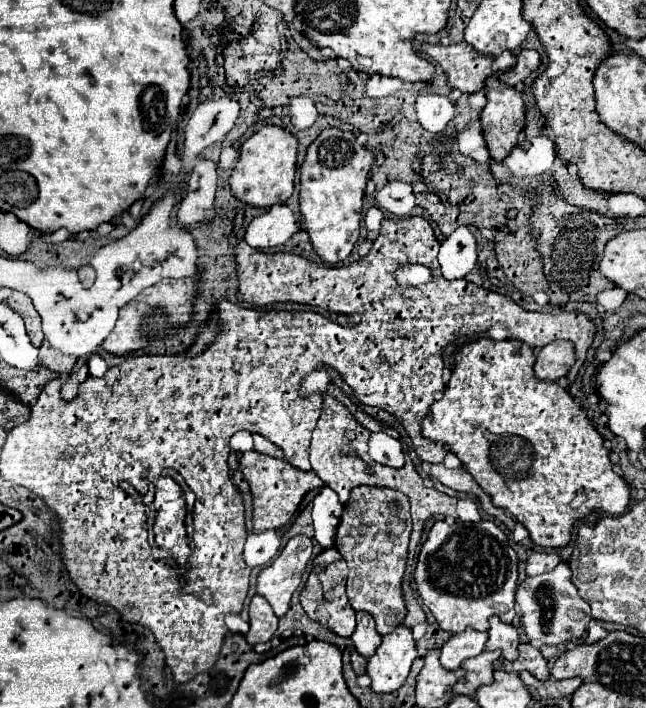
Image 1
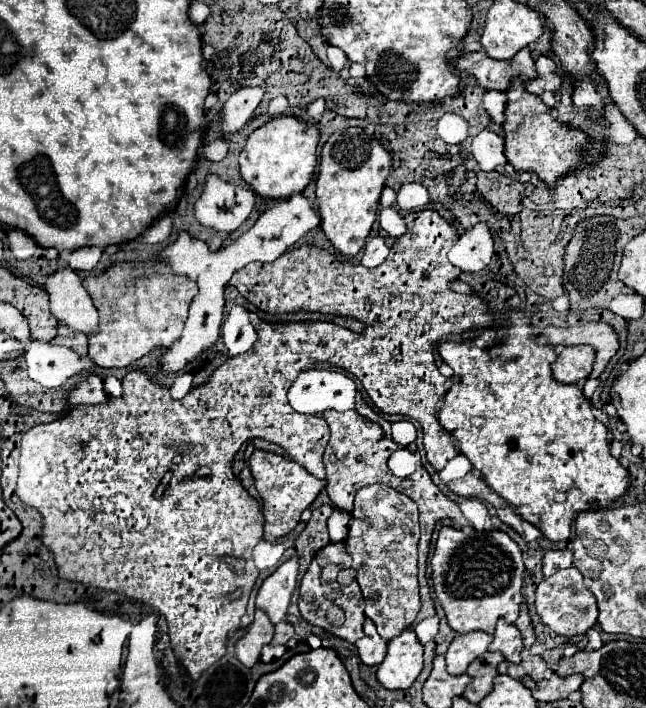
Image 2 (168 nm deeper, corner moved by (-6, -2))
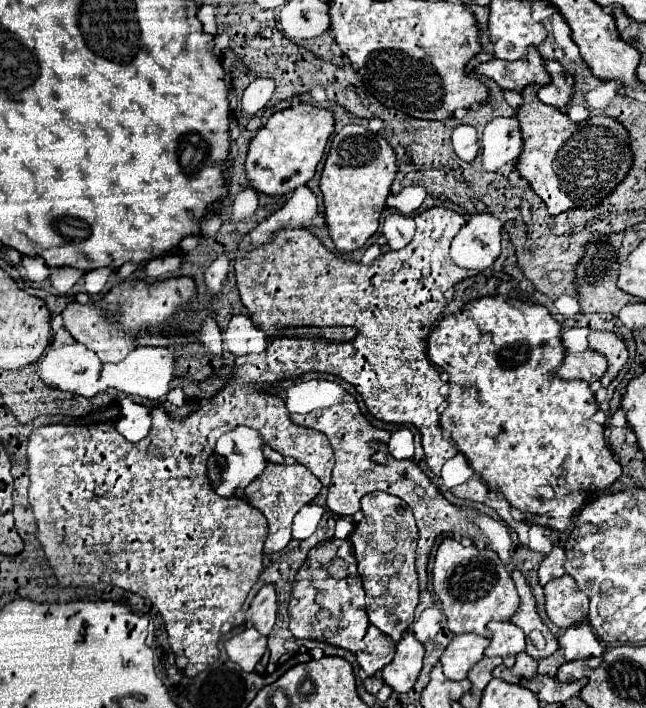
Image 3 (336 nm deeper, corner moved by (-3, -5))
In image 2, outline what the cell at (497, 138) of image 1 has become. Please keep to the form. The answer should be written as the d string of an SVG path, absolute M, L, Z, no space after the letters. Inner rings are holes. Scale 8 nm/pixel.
M521 78L511 80L507 96L509 102L505 108L505 124L503 124L507 138L505 154L509 164L517 172L537 174L539 180L543 180L553 190L563 176L571 174L579 166L593 166L605 156L607 152L605 136L593 138L581 128L569 128L567 124L555 120L549 114L549 108L541 102L541 98L525 90L525 82L521 82Z

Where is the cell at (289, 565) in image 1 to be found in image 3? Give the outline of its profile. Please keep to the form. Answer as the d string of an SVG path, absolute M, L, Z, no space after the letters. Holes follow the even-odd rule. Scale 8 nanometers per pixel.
M268 583L258 591L254 601L250 603L250 621L262 635L268 635L272 631L276 621L276 609L278 609L276 591L274 585Z

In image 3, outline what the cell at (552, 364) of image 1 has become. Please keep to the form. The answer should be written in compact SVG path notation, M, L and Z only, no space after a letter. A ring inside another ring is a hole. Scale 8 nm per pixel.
M582 351L582 353L570 353L564 357L564 361L558 365L556 375L560 379L580 379L586 383L594 383L598 381L604 371L606 371L608 363L606 359L596 353L596 351Z

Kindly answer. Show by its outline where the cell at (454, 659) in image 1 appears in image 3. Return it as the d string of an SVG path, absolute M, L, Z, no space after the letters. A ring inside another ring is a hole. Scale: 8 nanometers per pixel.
M454 635L450 645L444 649L440 663L444 665L444 675L452 681L466 679L466 673L484 657L488 639L480 635Z

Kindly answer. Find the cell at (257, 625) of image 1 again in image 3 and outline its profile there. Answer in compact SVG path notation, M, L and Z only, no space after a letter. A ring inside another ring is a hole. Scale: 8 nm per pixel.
M250 625L240 635L226 641L226 653L230 661L238 663L244 671L254 671L256 663L266 653L266 641L268 637L264 637L254 629L254 625Z

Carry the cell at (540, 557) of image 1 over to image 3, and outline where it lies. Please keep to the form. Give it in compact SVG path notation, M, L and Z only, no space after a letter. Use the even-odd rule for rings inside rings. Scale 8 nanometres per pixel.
M554 547L540 563L538 579L540 579L540 585L546 585L550 579L562 577L562 575L564 575L564 549Z

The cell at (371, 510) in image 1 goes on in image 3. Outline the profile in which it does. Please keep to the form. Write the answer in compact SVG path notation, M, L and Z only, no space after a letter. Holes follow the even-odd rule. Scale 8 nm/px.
M384 491L368 493L360 503L362 519L354 525L350 541L366 591L366 613L374 627L392 641L400 641L402 633L414 621L414 609L418 605L418 575L414 567L418 539L416 521L406 501Z

